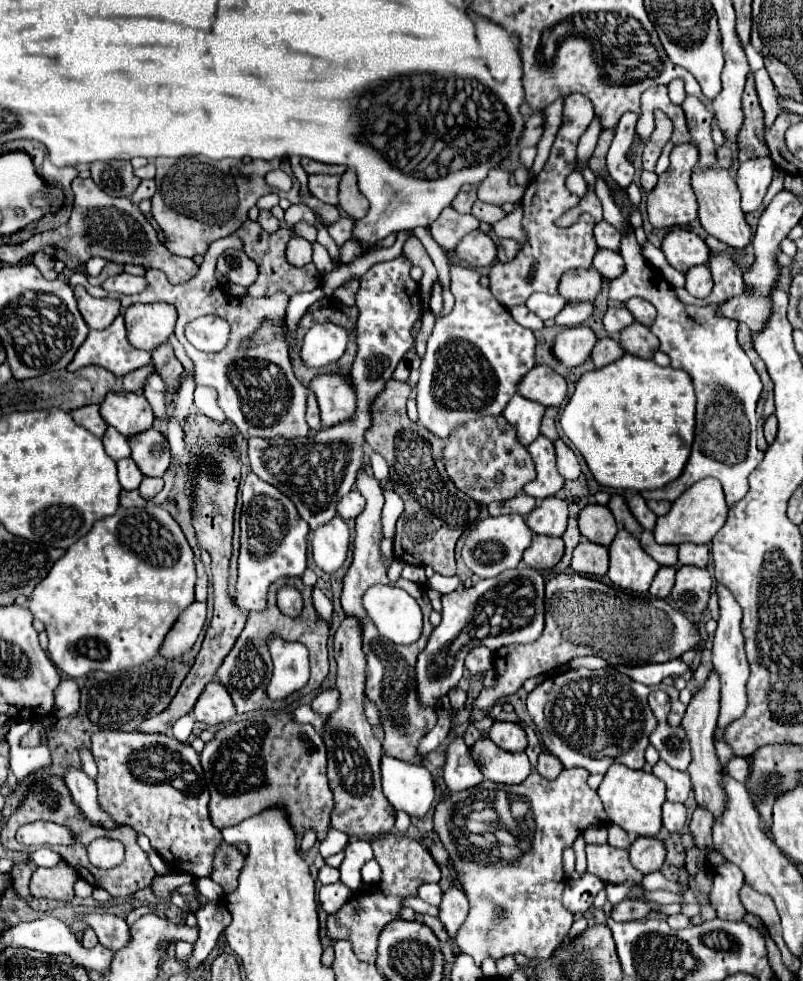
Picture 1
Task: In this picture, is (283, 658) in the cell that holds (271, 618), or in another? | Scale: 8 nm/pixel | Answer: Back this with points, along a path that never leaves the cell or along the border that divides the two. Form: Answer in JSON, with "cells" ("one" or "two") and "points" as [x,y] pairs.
{"cells":"two","points":[[273,676],[273,661],[268,647],[271,638],[281,637],[284,641],[305,645],[309,651],[309,681],[302,690],[295,692],[293,695]]}

